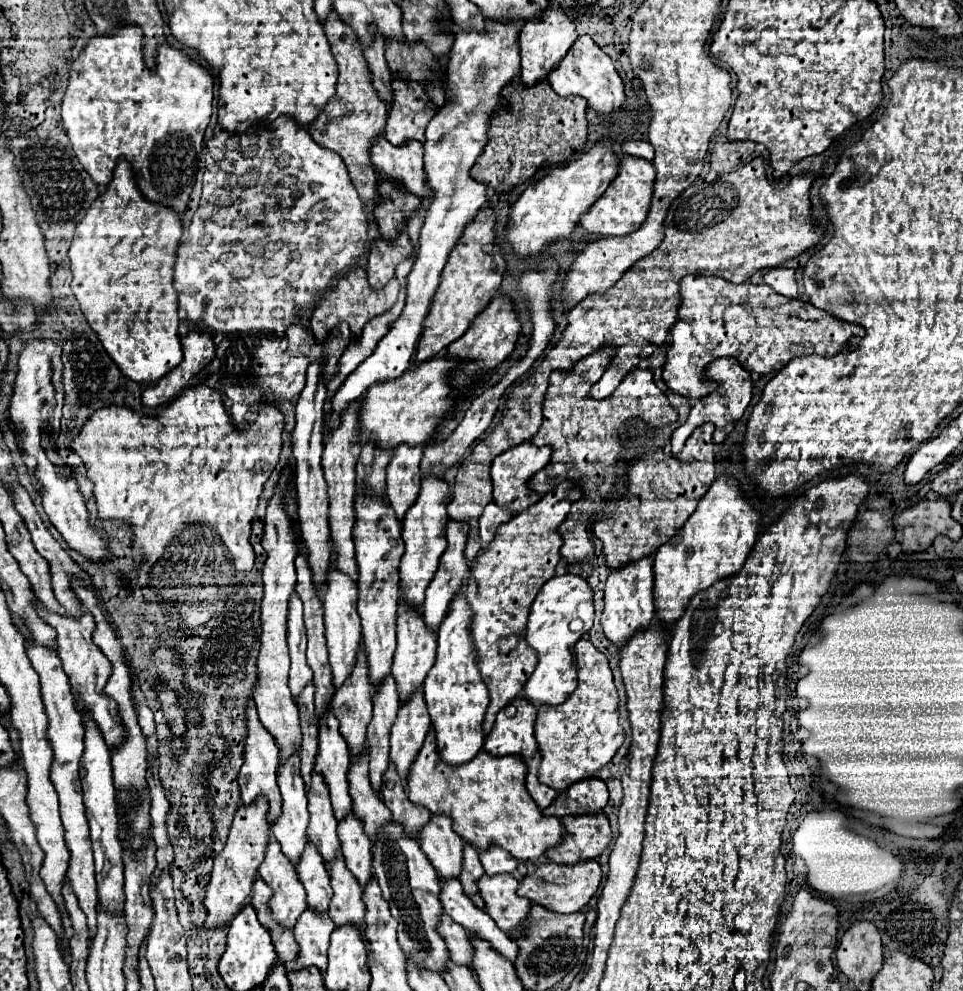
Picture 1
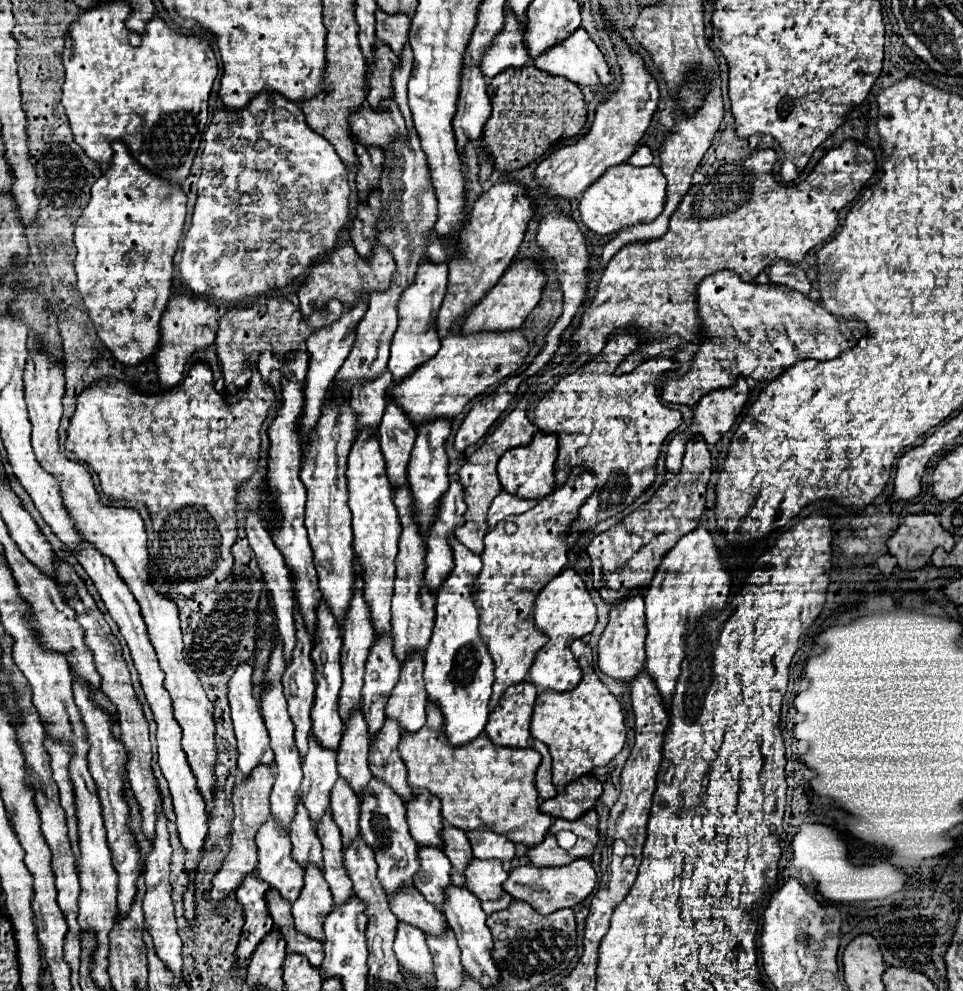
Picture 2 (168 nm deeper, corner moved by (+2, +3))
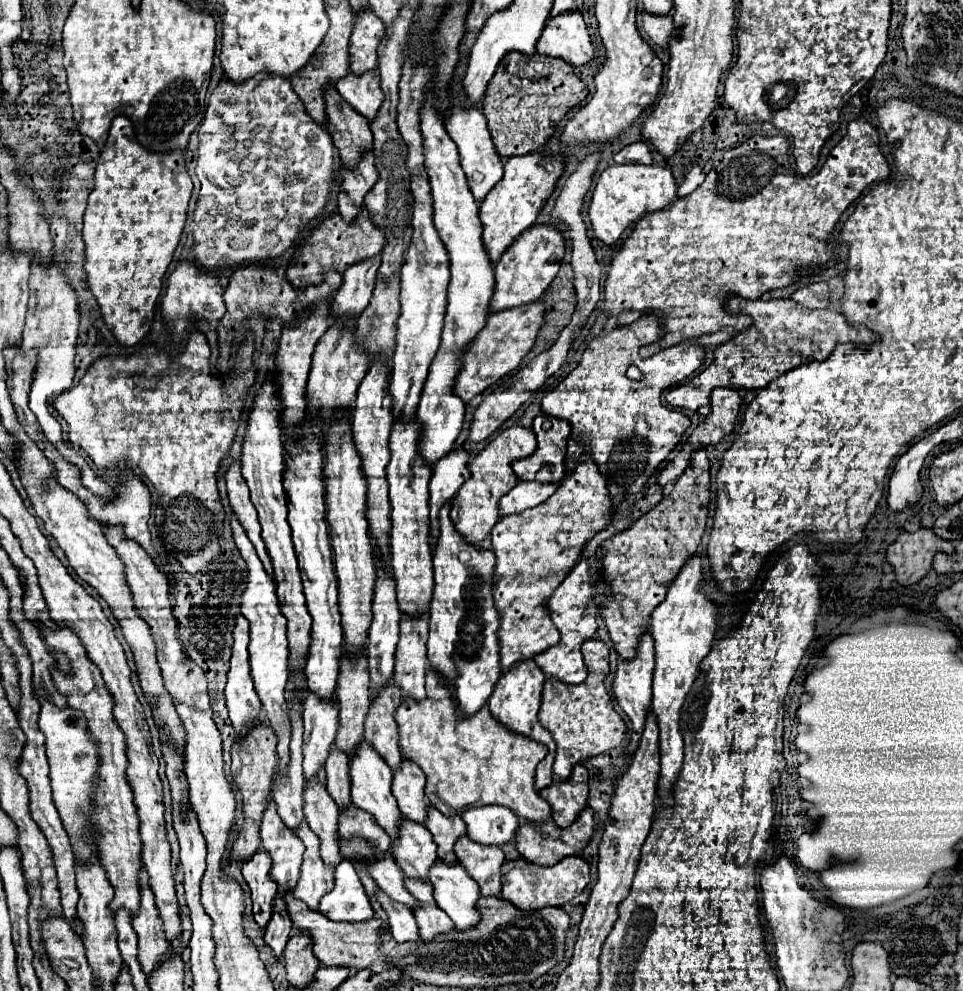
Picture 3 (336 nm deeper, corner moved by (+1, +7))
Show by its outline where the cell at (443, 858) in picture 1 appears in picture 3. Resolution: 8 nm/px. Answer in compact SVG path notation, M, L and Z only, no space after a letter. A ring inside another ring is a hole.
M402 760L402 766L394 772L392 794L398 800L402 816L418 824L424 824L428 818L428 802L424 786L426 786L424 772L416 764Z

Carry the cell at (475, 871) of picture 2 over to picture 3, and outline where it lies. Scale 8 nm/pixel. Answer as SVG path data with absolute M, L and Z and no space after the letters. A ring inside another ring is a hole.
M462 836L456 842L454 852L460 864L470 874L470 878L478 882L482 896L500 896L502 890L500 868L504 864L504 852L500 848L488 848Z

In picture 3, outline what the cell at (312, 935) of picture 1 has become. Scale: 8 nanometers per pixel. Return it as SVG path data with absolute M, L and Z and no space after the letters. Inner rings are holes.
M306 824L300 826L298 838L304 842L306 852L300 870L300 880L292 894L294 898L306 902L308 908L316 910L320 900L334 888L334 876L332 872L328 872L328 868L324 868L324 862L320 860L320 842Z

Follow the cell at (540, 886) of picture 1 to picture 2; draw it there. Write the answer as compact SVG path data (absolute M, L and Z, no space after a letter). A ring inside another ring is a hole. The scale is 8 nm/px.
M579 858L579 860L573 860L573 864L559 866L559 868L537 868L533 864L517 866L509 872L509 878L503 882L503 890L507 890L507 894L511 894L515 900L523 900L531 904L539 914L551 914L561 908L573 908L581 900L585 900L593 892L595 880L597 880L597 874L591 862L585 858Z

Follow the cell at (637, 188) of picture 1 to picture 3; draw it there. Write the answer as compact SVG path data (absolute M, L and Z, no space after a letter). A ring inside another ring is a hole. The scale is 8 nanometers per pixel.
M612 164L596 180L596 188L592 192L588 208L588 218L592 222L594 234L604 244L614 244L620 238L620 234L628 228L628 224L670 206L674 198L676 198L676 182L668 168L656 164L650 166Z

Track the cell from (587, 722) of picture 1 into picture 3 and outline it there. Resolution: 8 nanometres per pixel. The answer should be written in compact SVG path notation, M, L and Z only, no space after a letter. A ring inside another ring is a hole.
M590 638L582 644L582 654L590 672L588 682L582 682L578 686L568 686L564 682L548 678L542 690L542 706L538 712L538 720L552 734L558 746L556 760L554 760L554 774L558 780L566 780L574 764L584 762L598 754L606 754L612 748L620 746L626 736L626 724L614 710L610 694L606 692L602 682L604 676L608 674L608 662L606 666L598 666L598 660L608 658L606 644L602 640Z

